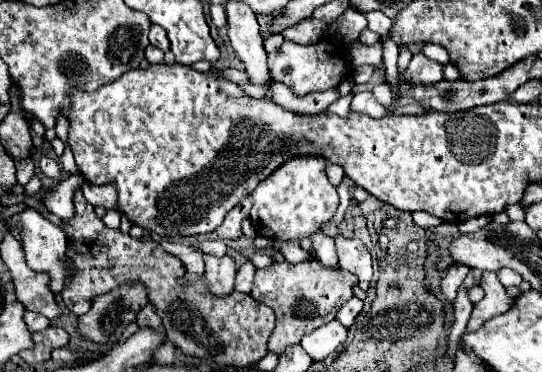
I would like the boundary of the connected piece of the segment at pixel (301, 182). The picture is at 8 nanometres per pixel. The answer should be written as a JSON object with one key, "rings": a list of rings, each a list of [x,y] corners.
{"rings":[[[320,155],[290,157],[274,173],[270,173],[252,193],[250,221],[258,235],[274,241],[310,239],[328,223],[338,209],[336,187],[326,177],[326,161]]]}

